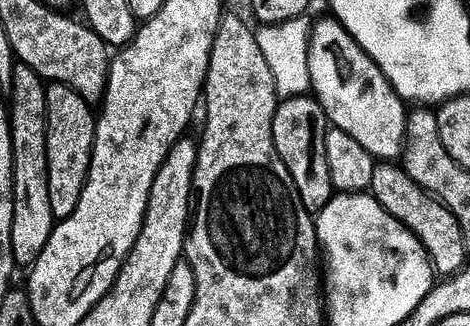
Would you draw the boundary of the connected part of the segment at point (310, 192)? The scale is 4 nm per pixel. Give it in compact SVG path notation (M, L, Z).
M302 96L278 101L273 125L275 148L287 172L291 172L291 180L295 180L299 200L303 200L303 204L314 216L320 214L323 208L327 208L335 193L331 168L327 166L327 136L330 129L329 118L316 97Z

